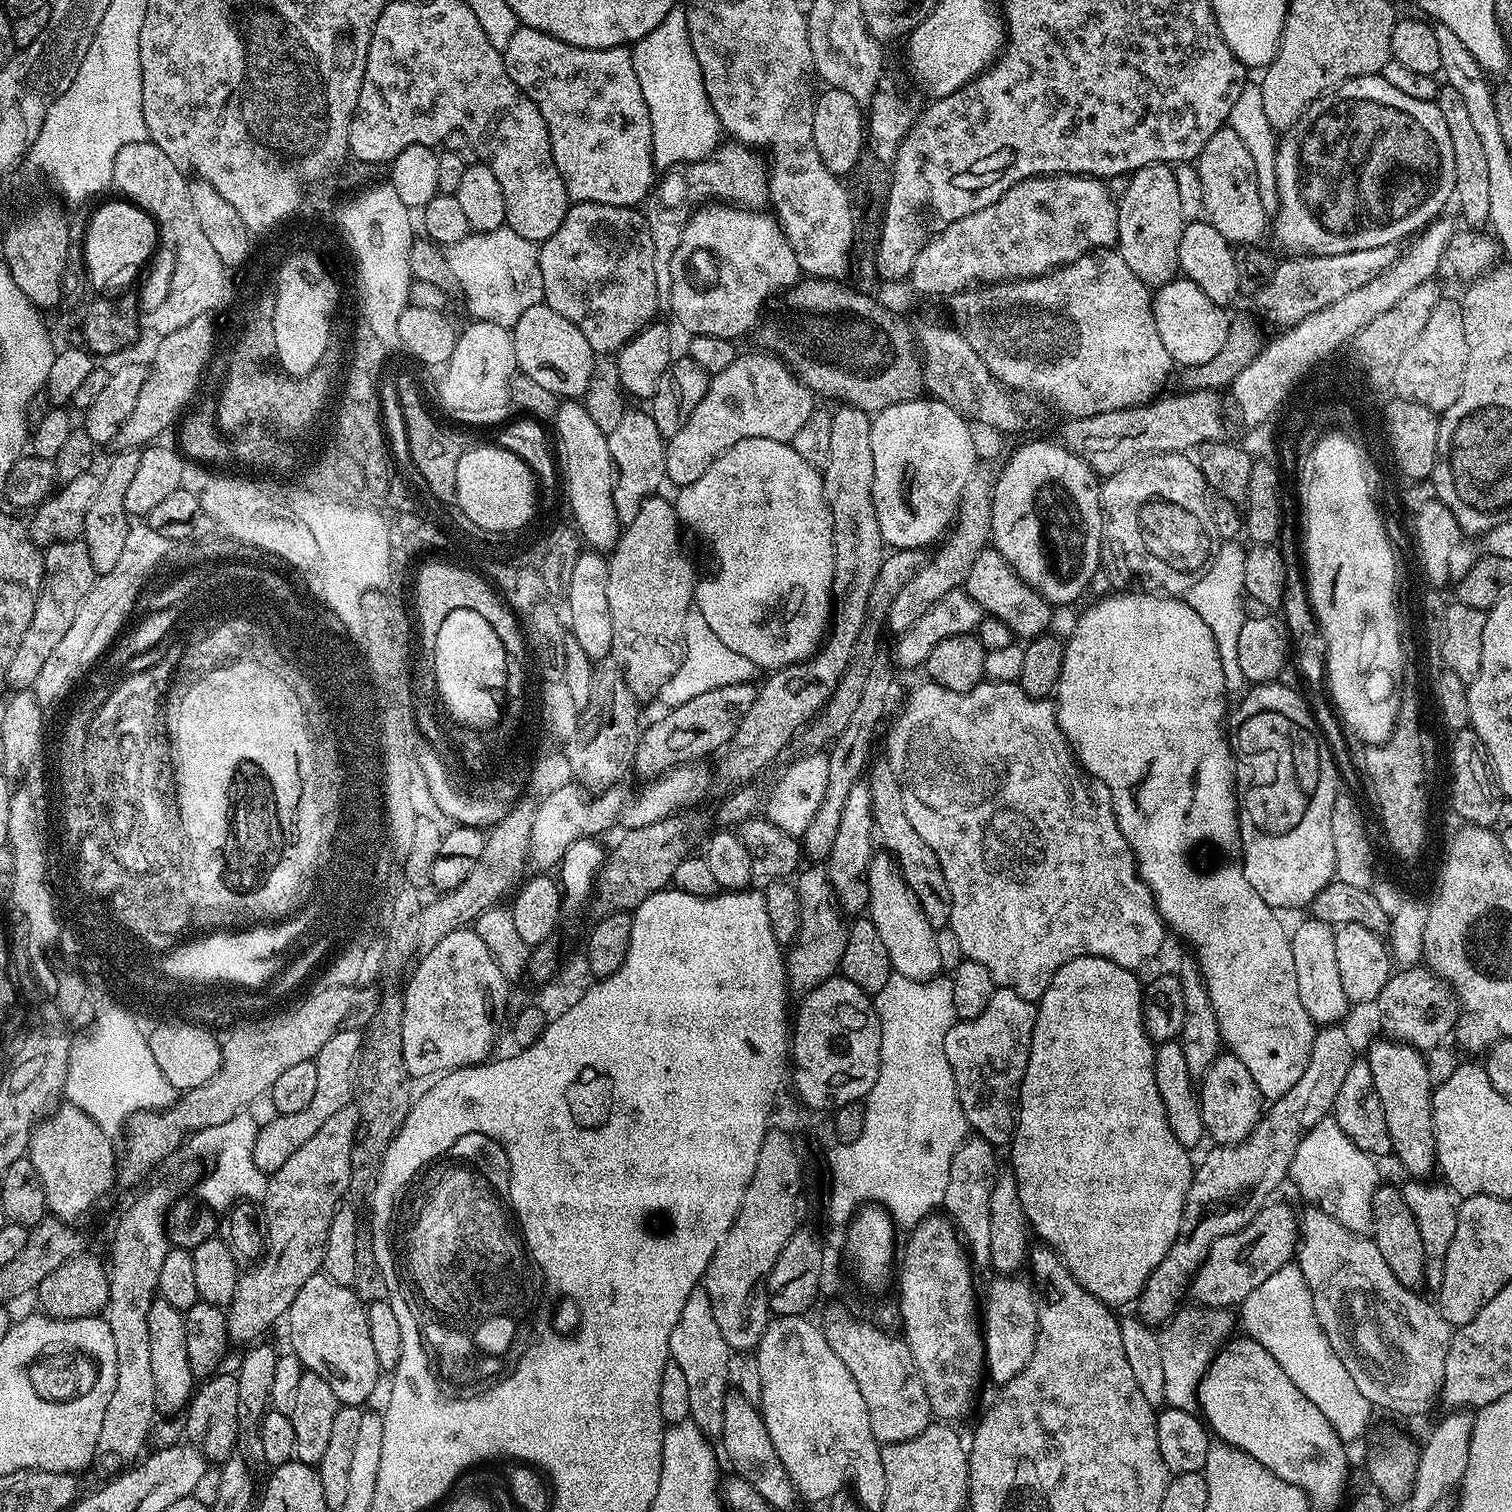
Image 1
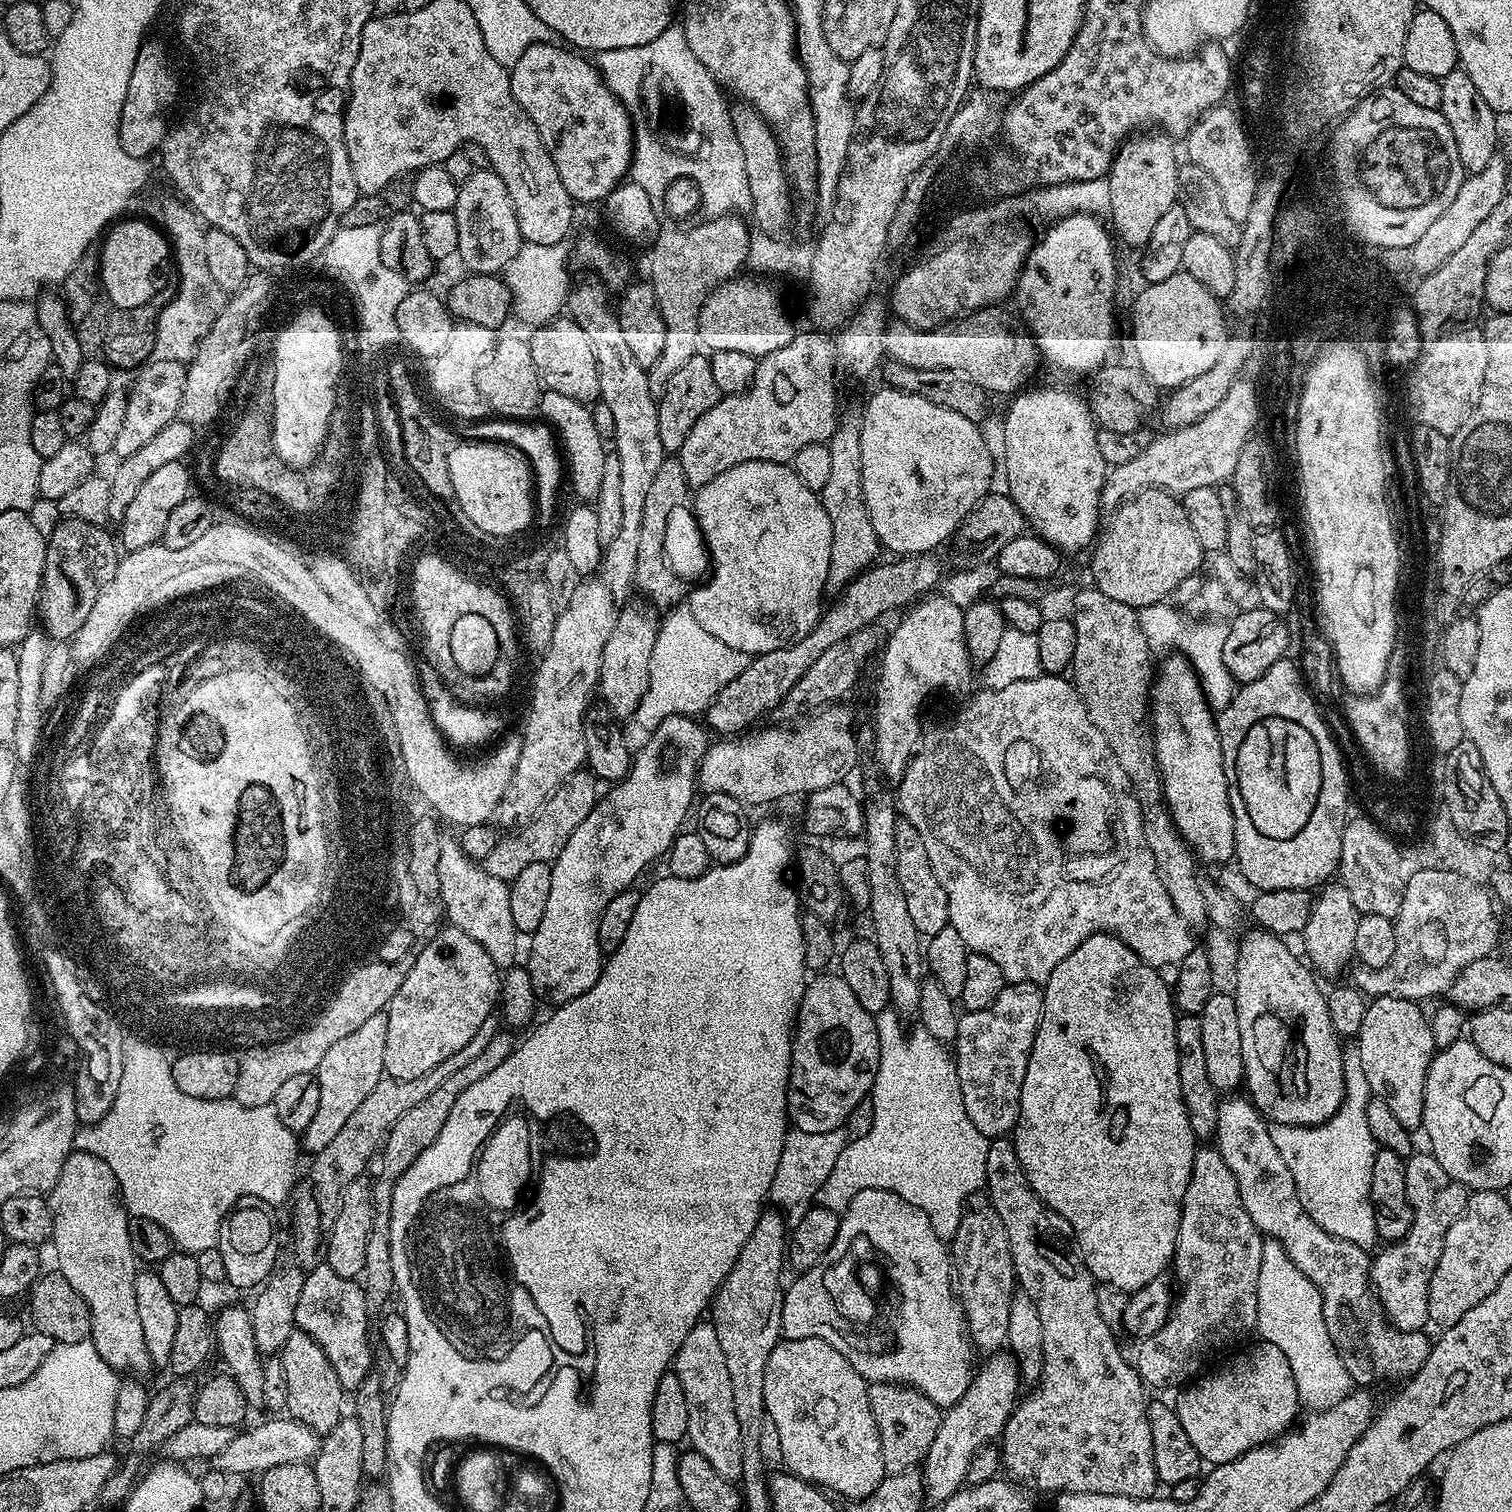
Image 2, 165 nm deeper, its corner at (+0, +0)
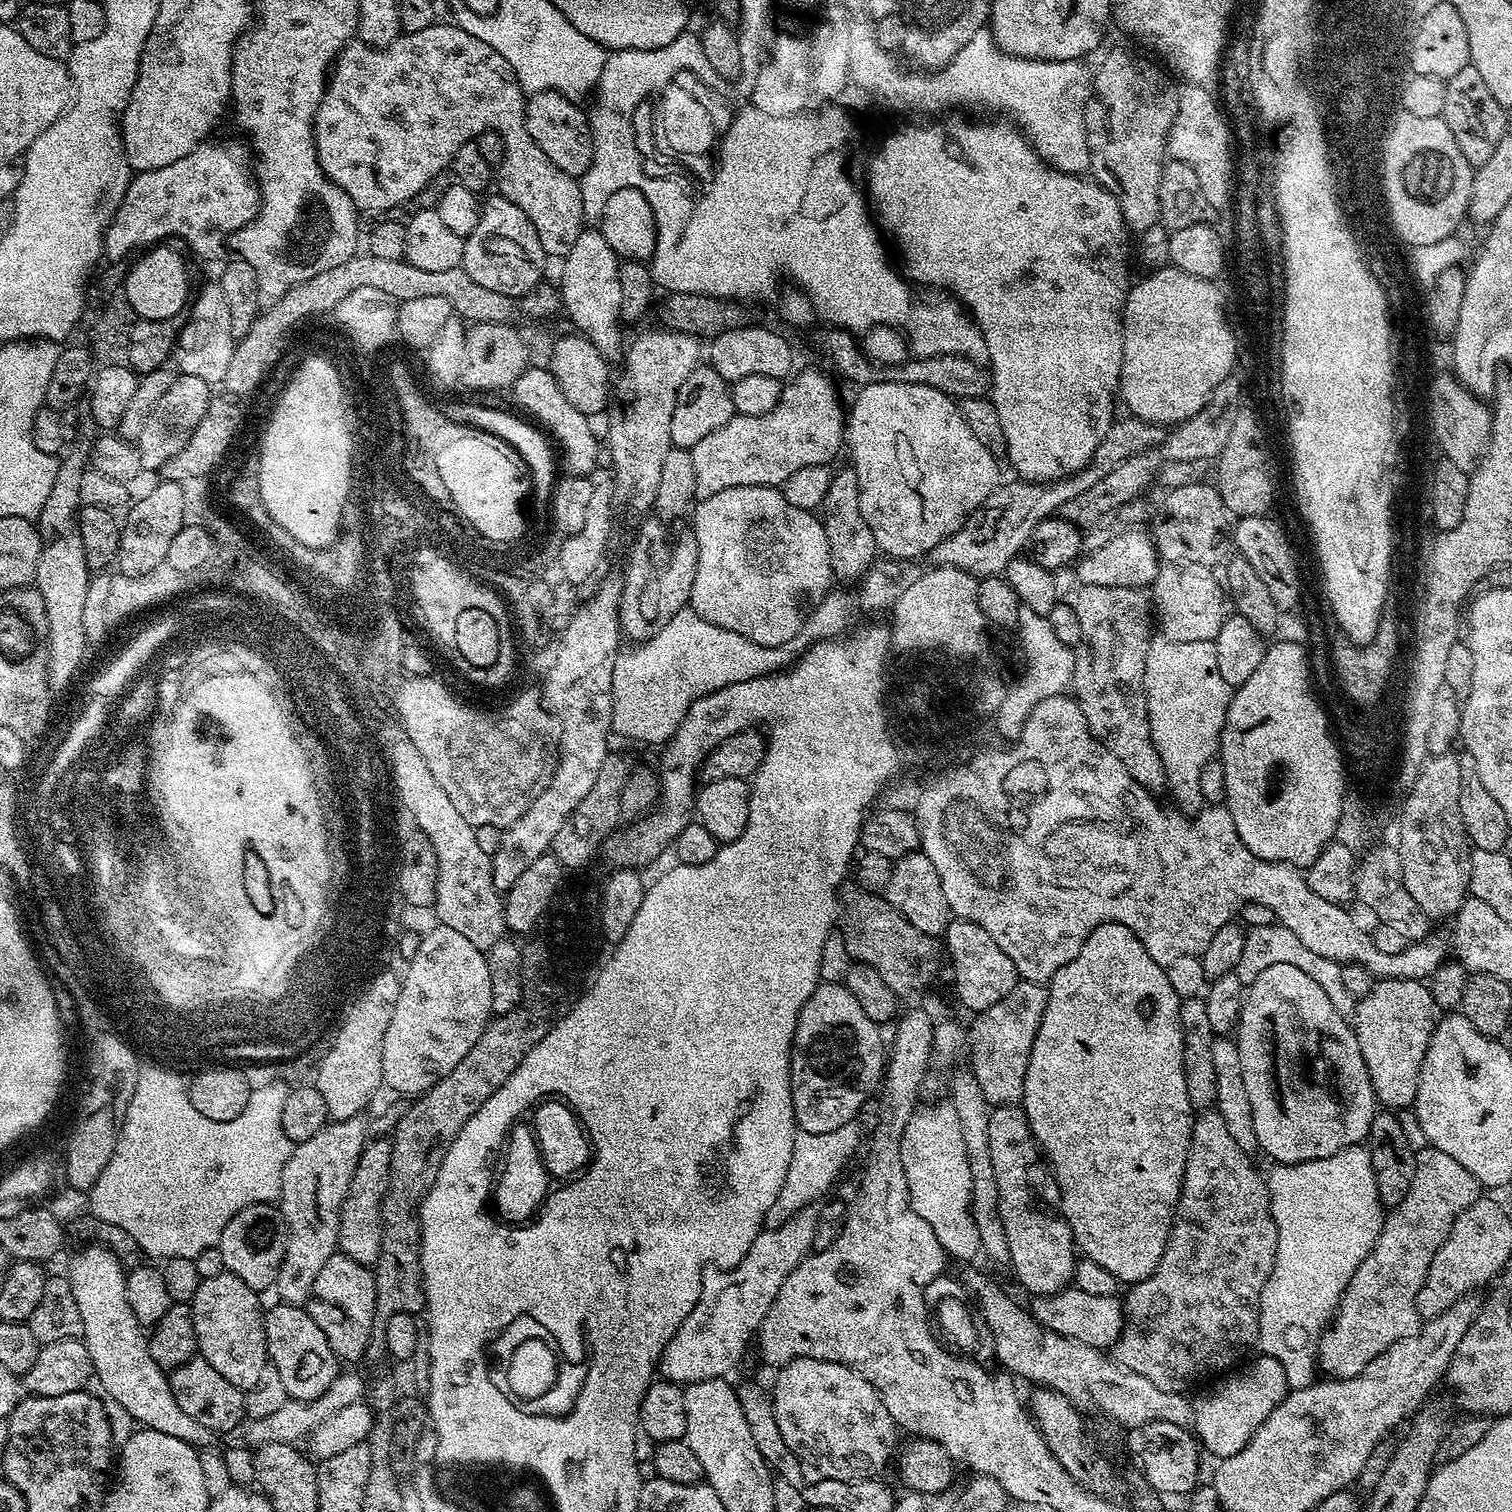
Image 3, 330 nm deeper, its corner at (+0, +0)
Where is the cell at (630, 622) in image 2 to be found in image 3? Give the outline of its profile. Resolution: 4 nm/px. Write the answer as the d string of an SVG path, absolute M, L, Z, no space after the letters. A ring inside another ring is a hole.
M648 520L640 528L632 553L628 556L628 569L622 575L620 589L620 630L629 641L643 642L654 638L674 614L689 607L698 566L698 546L691 531L671 536L660 520Z

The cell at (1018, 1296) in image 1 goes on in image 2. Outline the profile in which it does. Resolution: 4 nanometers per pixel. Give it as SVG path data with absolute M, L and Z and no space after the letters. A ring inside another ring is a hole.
M996 1350L984 1365L975 1369L966 1394L940 1417L938 1434L930 1442L930 1450L922 1461L925 1497L933 1505L941 1504L962 1487L965 1487L974 1454L985 1444L993 1443L1003 1433L1012 1409L1018 1403L1016 1391L1022 1387L1020 1367L1008 1350Z

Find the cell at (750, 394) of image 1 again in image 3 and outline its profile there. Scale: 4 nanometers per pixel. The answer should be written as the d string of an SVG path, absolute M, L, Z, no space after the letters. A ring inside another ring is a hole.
M812 368L798 372L784 384L778 406L770 414L734 415L726 426L714 430L714 434L706 434L702 442L691 448L697 501L734 486L783 486L786 478L802 470L802 466L831 465L840 448L842 452L846 440L846 408L840 405L831 378Z

